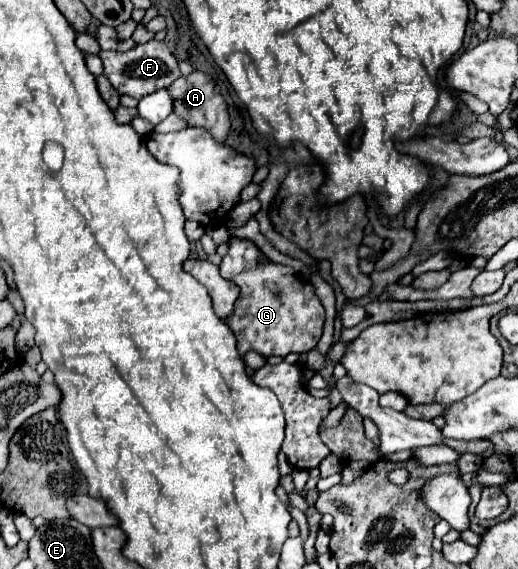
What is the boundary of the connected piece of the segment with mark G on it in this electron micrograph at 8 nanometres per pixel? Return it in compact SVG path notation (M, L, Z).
M230 238L228 254L222 258L222 278L234 282L240 288L240 296L234 304L234 312L226 318L226 324L236 336L238 354L254 350L262 356L286 356L310 352L324 328L324 308L314 294L314 286L296 276L294 268L266 260L260 248L248 238Z

